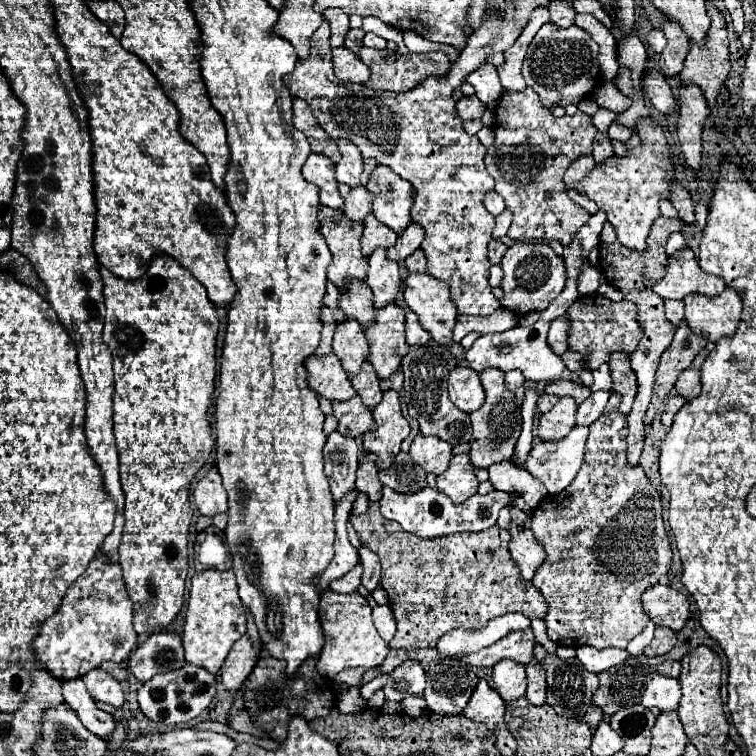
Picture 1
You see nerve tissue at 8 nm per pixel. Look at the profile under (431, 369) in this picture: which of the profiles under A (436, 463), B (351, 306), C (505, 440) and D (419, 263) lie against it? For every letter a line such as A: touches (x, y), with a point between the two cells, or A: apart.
A: touches (437, 437)
B: apart
C: touches (471, 428)
D: apart

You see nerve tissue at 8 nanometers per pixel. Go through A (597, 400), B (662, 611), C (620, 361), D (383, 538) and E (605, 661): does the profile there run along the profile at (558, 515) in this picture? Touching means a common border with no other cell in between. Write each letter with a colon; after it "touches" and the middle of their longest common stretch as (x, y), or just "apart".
A: touches (603, 410)
B: touches (642, 603)
C: touches (618, 403)
D: touches (542, 596)
E: touches (600, 648)

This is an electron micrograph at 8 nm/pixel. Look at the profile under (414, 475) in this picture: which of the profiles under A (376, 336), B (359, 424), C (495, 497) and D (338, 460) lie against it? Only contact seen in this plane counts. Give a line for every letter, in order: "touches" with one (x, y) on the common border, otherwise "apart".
A: apart
B: apart
C: touches (402, 493)
D: apart

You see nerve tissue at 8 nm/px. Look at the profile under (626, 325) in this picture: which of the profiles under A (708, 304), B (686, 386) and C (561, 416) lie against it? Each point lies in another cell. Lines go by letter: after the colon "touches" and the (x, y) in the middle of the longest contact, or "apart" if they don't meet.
A: apart
B: apart
C: apart

